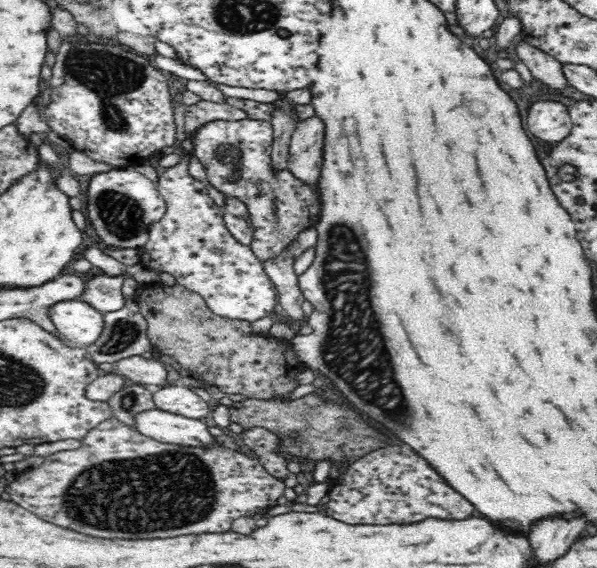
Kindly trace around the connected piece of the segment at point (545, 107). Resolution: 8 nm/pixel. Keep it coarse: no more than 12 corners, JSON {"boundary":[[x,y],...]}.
{"boundary":[[561,102],[529,108],[527,130],[545,142],[563,140],[572,125]]}

